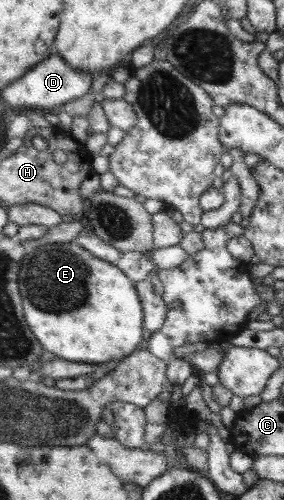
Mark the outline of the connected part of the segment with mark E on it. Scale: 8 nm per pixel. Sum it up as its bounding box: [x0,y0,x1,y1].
[18,242,143,364]

